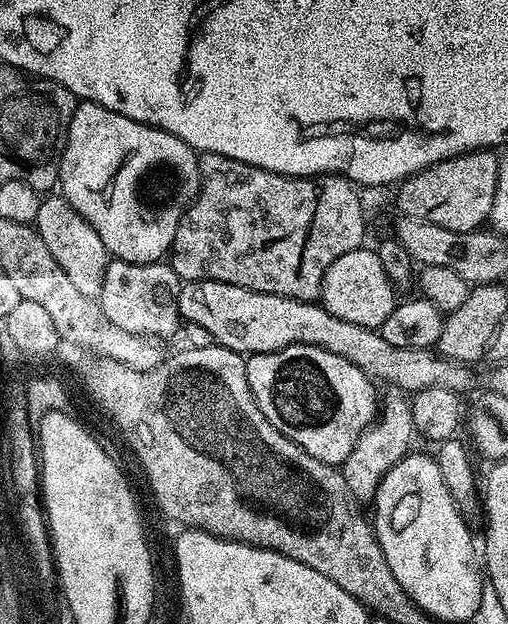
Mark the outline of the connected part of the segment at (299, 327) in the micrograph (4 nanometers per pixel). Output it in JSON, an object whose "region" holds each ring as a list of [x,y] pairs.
{"region":[[[192,280],[183,283],[176,297],[181,319],[188,324],[204,326],[212,334],[215,344],[231,348],[234,352],[253,354],[275,352],[293,344],[320,346],[332,354],[340,354],[352,366],[356,366],[375,381],[387,380],[390,386],[406,394],[425,388],[453,388],[462,390],[466,376],[459,365],[439,358],[425,348],[401,348],[384,342],[381,331],[356,326],[356,322],[344,322],[336,318],[321,303],[293,300],[287,296],[264,294],[248,290],[244,286],[232,286],[215,280]]]}

